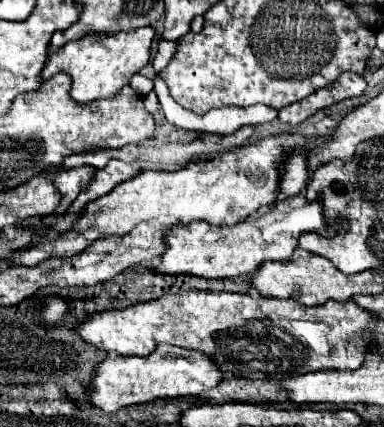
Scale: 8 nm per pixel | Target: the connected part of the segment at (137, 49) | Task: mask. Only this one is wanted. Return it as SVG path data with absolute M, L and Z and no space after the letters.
M151 27L135 29L127 33L115 33L115 35L87 35L79 41L63 45L45 65L41 71L41 81L51 79L57 73L67 73L71 77L71 99L75 103L91 103L97 99L111 99L117 95L121 87L129 83L129 79L149 63L149 47L155 37L155 31Z

